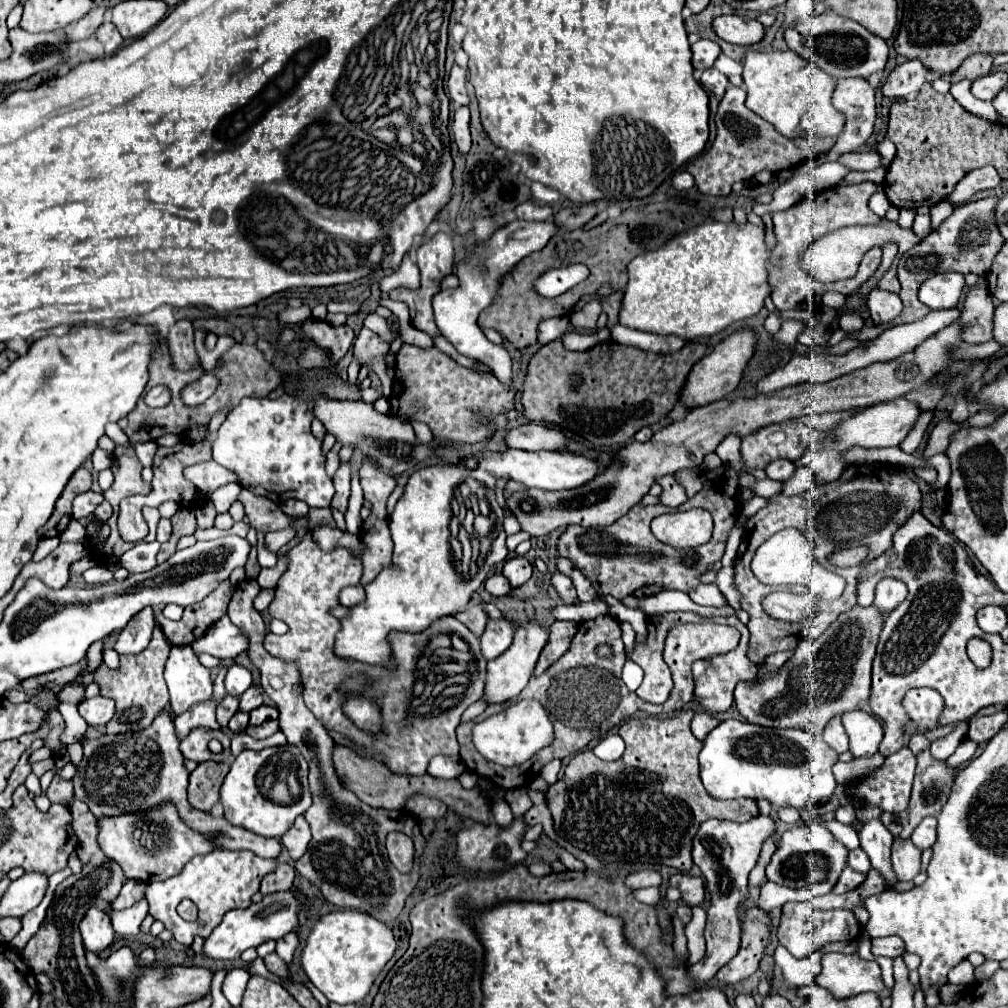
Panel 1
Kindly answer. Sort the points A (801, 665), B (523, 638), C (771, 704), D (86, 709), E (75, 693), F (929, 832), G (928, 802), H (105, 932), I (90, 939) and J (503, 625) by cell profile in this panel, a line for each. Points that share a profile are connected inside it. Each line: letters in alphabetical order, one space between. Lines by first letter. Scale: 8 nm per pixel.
A C
B
D
E
F
G
H I
J

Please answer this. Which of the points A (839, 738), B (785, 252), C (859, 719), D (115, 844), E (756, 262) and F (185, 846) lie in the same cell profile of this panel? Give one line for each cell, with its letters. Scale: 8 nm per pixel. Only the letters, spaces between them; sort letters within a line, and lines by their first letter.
A
B
C
D F
E

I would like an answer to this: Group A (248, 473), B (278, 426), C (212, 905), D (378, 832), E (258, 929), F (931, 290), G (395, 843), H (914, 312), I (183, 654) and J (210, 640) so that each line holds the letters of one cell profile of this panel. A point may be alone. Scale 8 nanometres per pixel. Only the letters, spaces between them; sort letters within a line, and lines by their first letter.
A B
C
D
E
F
G
H
I
J

